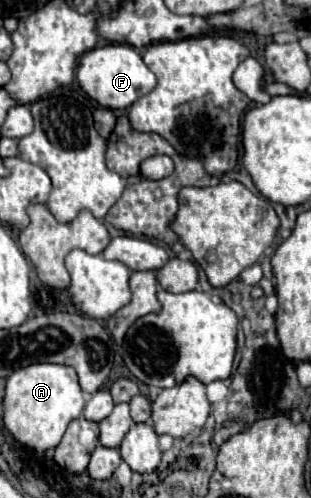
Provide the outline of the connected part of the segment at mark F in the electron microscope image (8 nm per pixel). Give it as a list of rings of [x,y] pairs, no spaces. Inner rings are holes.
[[[105,44],[85,52],[77,68],[77,80],[87,96],[111,110],[129,108],[137,98],[149,94],[157,84],[155,74],[145,66],[141,54],[129,44]]]

